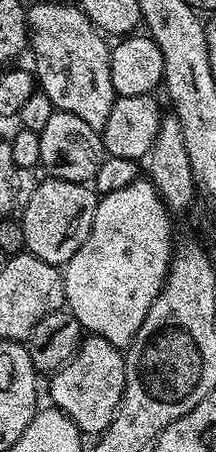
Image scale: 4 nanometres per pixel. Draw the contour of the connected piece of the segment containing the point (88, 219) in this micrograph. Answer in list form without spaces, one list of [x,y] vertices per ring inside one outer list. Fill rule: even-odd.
[[[57,177],[44,179],[44,182],[33,191],[24,205],[24,226],[25,243],[24,249],[34,254],[42,263],[64,266],[72,258],[74,251],[86,243],[86,235],[90,235],[90,227],[94,227],[94,211],[98,194],[91,184],[83,181],[63,181]]]

